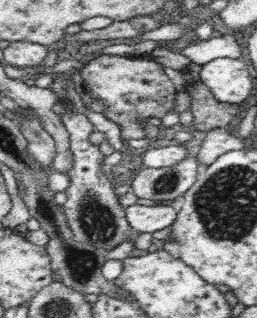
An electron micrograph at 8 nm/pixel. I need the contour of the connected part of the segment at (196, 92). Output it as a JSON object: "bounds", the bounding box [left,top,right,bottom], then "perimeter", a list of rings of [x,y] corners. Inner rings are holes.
{"bounds":[186,80,239,132],"perimeter":[[[201,80],[186,86],[191,98],[190,109],[194,116],[190,129],[209,132],[213,128],[226,128],[238,112],[239,103],[224,103],[215,99],[209,87]]]}

